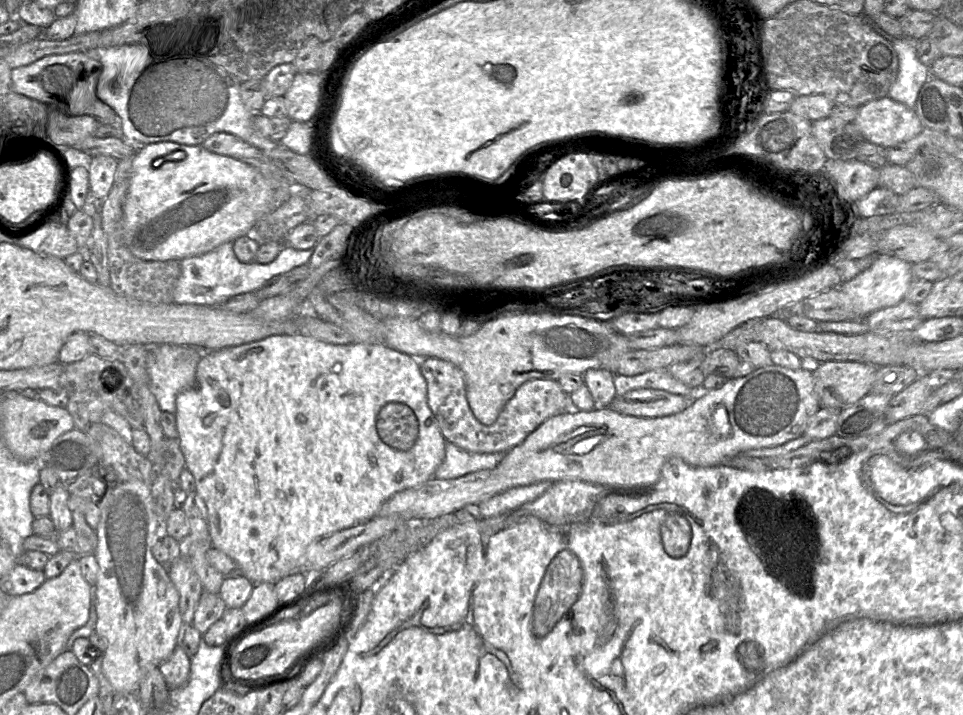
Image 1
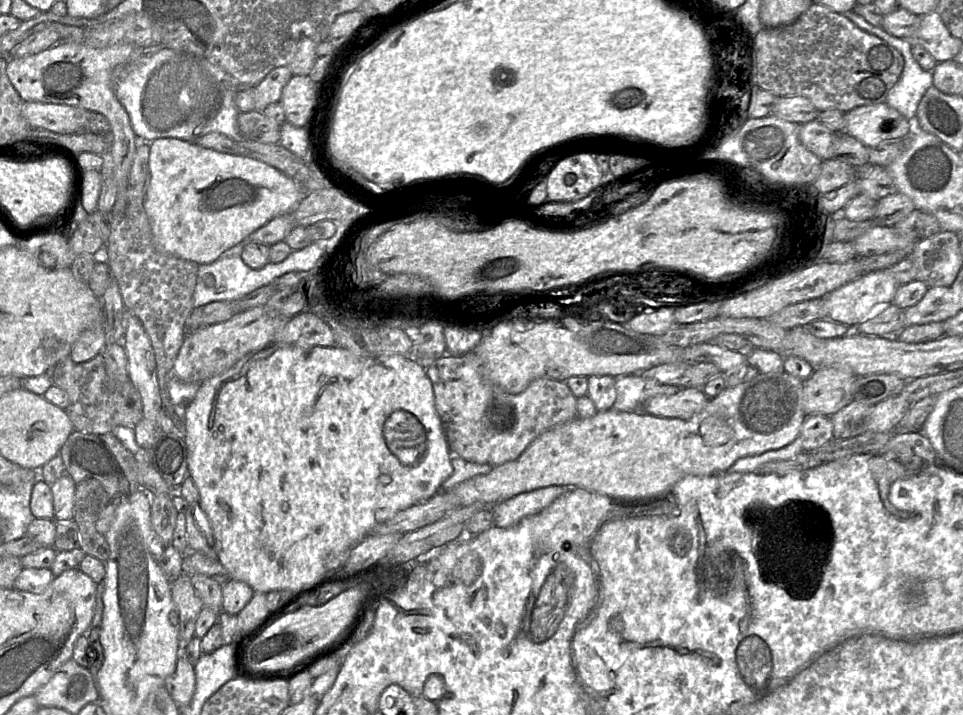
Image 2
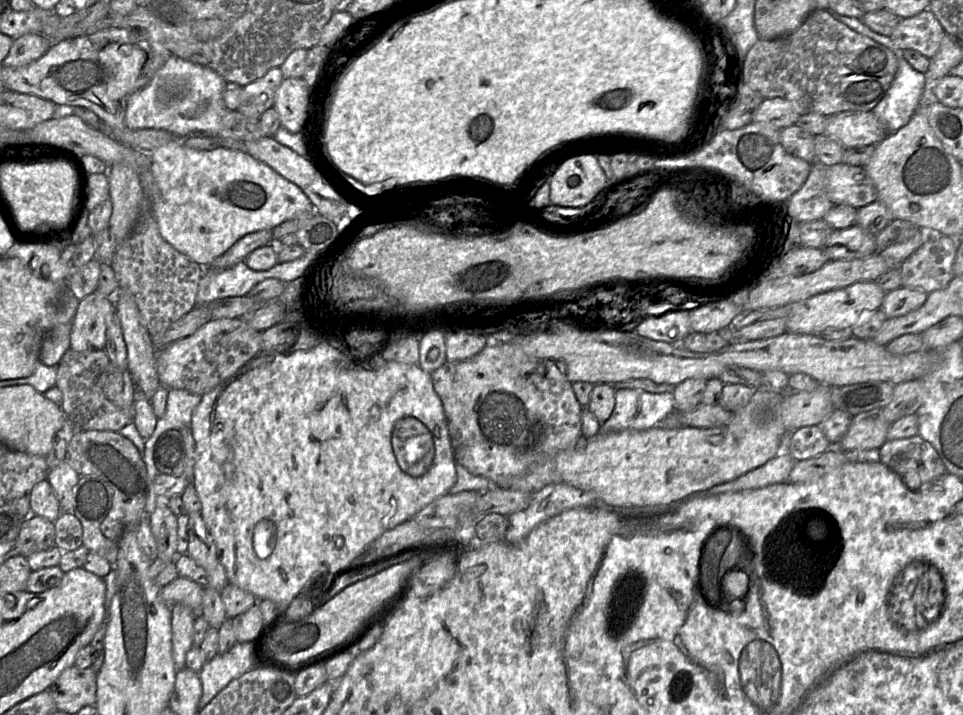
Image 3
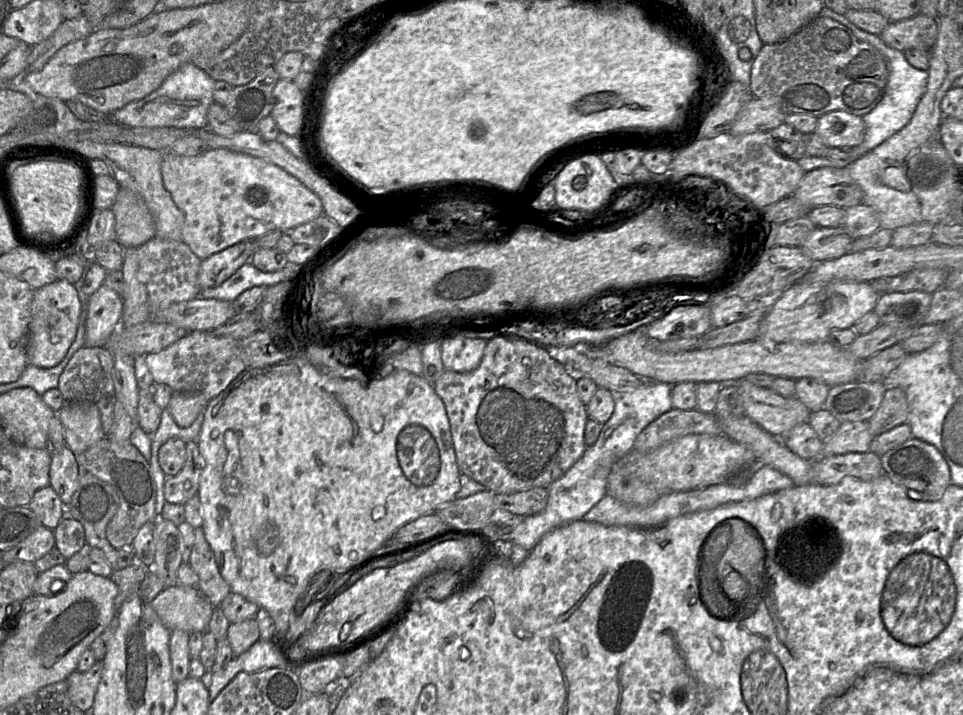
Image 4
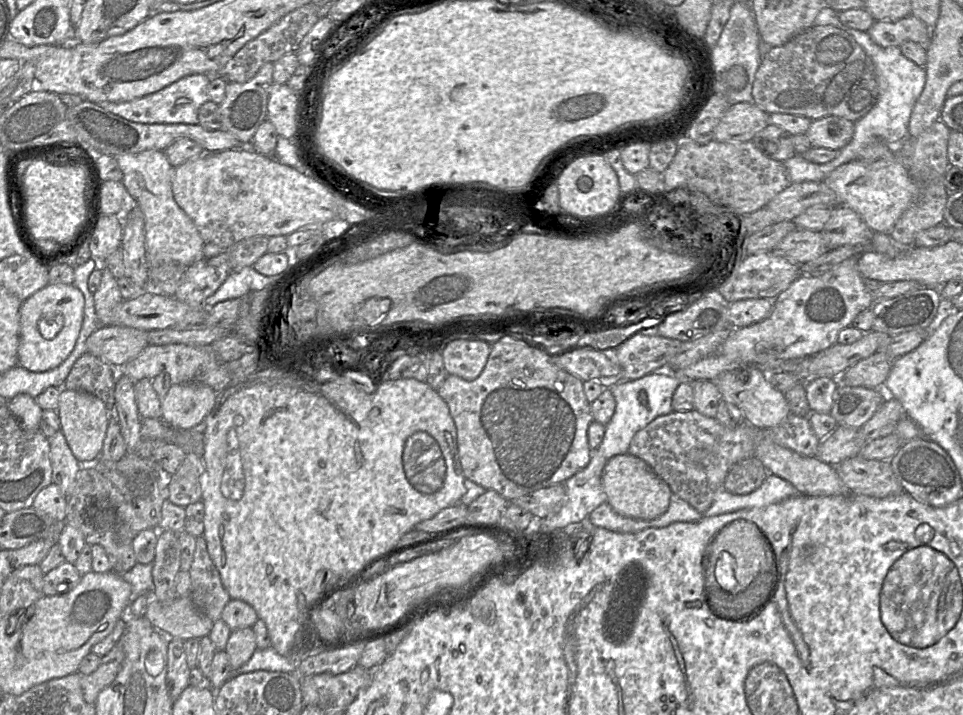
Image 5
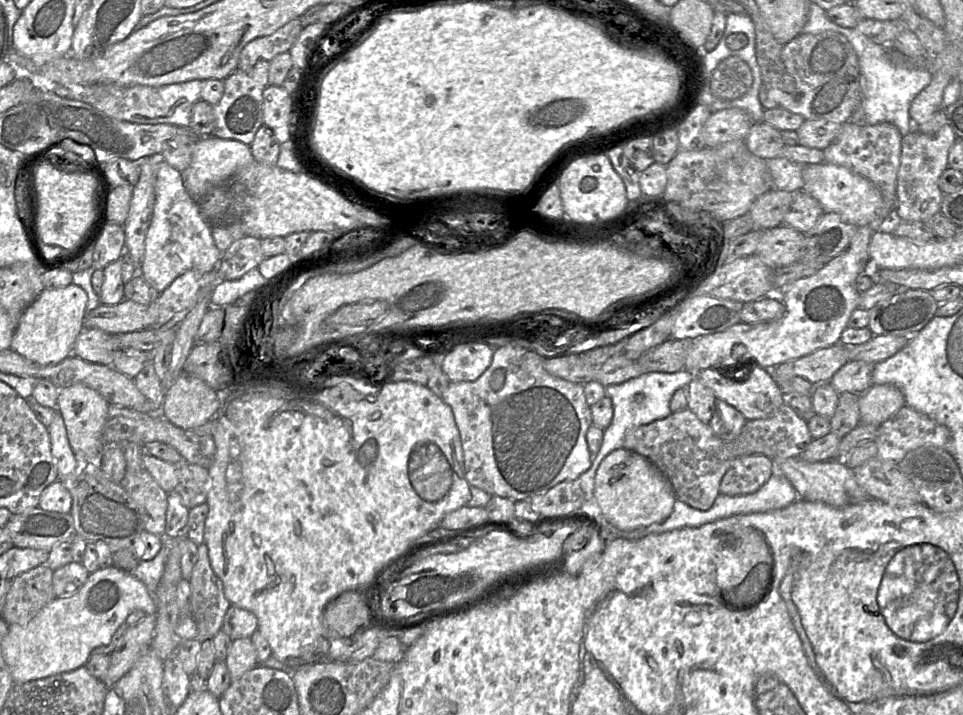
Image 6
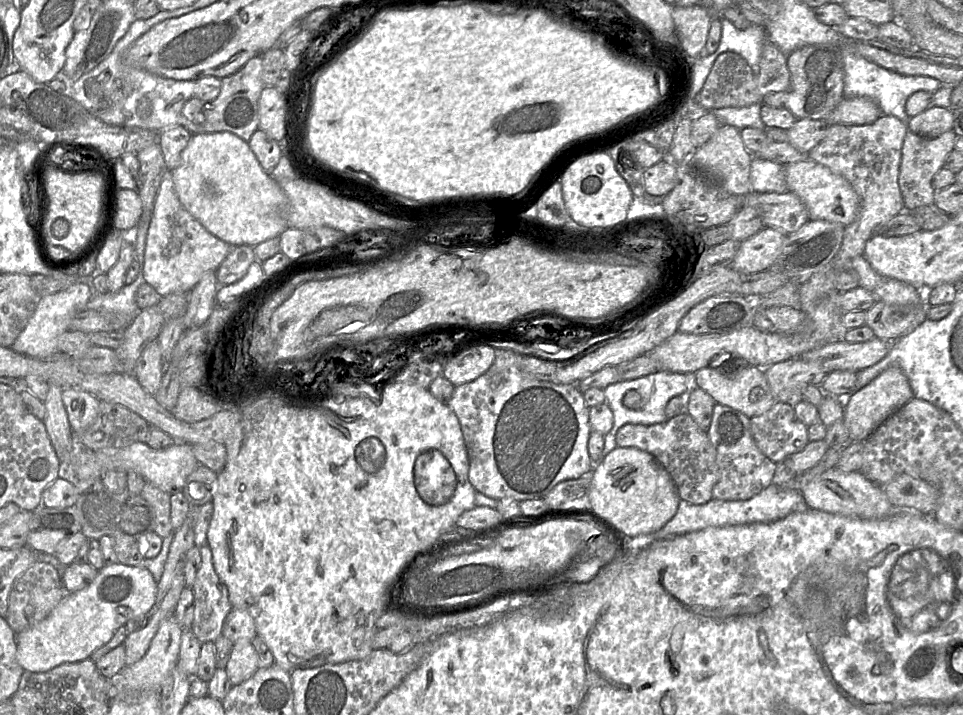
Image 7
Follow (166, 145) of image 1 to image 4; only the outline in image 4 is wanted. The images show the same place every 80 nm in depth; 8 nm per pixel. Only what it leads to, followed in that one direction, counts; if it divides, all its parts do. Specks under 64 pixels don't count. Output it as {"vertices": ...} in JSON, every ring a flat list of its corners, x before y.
{"vertices":[[227,148,209,149,208,151,195,156,183,156,177,155,170,151,163,151,161,173,165,188,168,190,173,201,185,216,185,222,181,234,181,241,187,244,190,247,191,251,200,260,204,260,212,254,220,252,227,247,230,247,241,241,254,240,269,231,280,230,283,233,290,232,296,226,314,220,315,218,323,214,323,205,320,198,287,171,265,159,250,156,245,153,235,152]]}

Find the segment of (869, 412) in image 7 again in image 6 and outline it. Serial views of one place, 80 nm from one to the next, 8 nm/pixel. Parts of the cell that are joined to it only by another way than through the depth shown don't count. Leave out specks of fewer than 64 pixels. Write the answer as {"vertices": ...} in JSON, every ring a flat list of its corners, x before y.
{"vertices":[[872,384,860,394,861,423,880,426,905,405,902,390,894,384]]}

